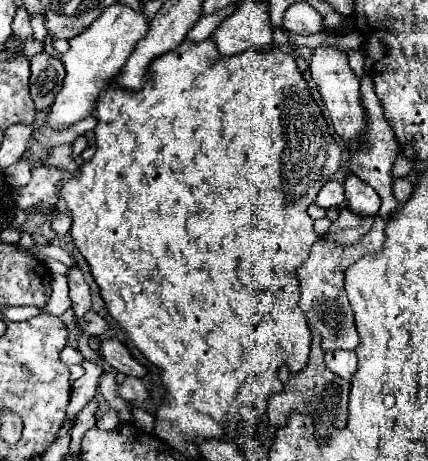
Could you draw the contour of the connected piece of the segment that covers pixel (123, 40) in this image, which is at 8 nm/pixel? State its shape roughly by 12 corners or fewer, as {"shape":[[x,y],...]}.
{"shape":[[112,4],[62,54],[46,126],[92,116],[100,88],[148,32],[144,10]]}

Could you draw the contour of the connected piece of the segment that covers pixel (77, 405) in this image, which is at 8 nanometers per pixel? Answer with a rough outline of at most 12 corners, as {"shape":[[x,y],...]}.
{"shape":[[90,360],[82,362],[84,376],[72,384],[68,418],[94,396],[102,368]]}

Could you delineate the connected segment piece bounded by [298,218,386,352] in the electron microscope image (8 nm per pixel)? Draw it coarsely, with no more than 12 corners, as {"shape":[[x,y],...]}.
{"shape":[[382,218],[356,244],[318,238],[298,268],[300,310],[322,350],[356,350],[346,268],[384,246]]}

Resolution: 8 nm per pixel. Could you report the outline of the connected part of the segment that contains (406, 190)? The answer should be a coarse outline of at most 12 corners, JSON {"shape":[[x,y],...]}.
{"shape":[[394,180],[392,192],[398,204],[404,204],[412,194],[408,180]]}

